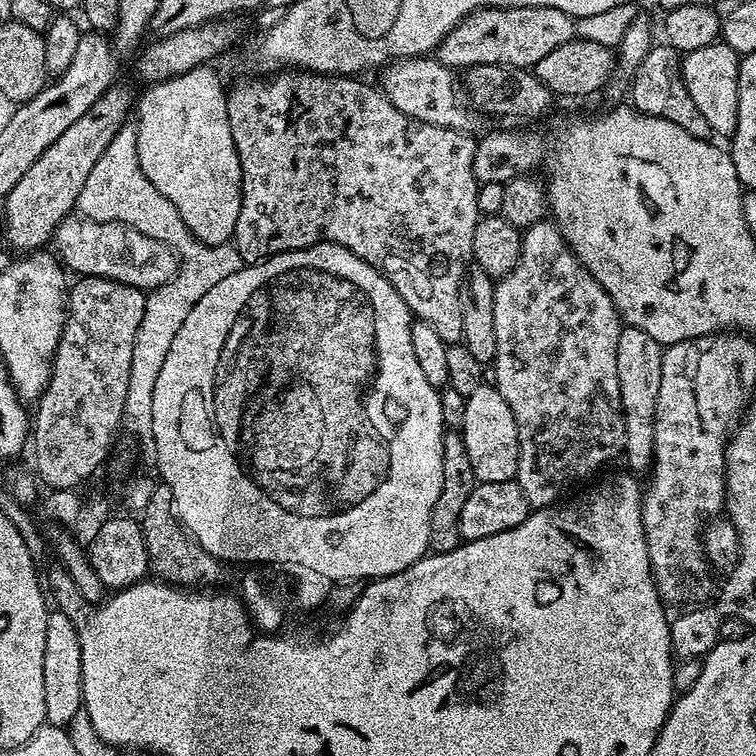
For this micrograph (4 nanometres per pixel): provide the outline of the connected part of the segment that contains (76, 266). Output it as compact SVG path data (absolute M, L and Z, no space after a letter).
M73 214L65 217L56 228L54 237L55 255L69 273L77 272L77 277L97 276L114 282L129 284L141 290L151 290L170 282L180 269L180 258L176 251L166 242L158 242L158 238L150 238L142 234L142 230L134 230L134 226L122 222L102 222L101 220L89 220L88 217Z

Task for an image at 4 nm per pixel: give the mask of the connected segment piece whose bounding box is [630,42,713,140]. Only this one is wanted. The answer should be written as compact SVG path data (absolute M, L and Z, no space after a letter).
M663 42L653 43L650 54L646 54L646 59L642 66L638 66L636 75L631 77L632 100L631 107L637 112L645 112L658 118L666 118L666 122L674 122L674 126L682 126L686 134L690 134L699 140L707 140L713 135L710 122L694 106L694 98L688 96L688 91L684 85L684 79L680 77L681 53Z

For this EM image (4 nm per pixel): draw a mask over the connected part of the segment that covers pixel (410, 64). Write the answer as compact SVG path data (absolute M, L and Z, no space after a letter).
M415 56L411 60L398 60L383 69L382 91L402 114L418 122L430 122L443 128L471 129L472 108L468 105L469 93L458 79L457 73L440 60L428 56Z

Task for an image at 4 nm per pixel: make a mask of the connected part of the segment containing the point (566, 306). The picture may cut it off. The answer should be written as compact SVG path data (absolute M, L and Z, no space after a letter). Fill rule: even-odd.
M545 218L536 224L531 224L522 232L522 250L518 266L510 274L495 281L494 290L494 334L498 337L498 350L494 367L497 380L494 387L506 398L506 406L510 406L510 414L514 414L514 422L518 426L518 470L516 471L516 485L526 494L529 509L550 508L565 495L564 488L592 476L603 464L611 462L615 456L619 457L624 451L626 442L626 422L622 410L622 398L618 386L618 334L622 327L620 312L610 302L610 294L602 290L598 278L590 274L582 266L582 262L572 252L572 247L564 240L564 235L551 219Z

